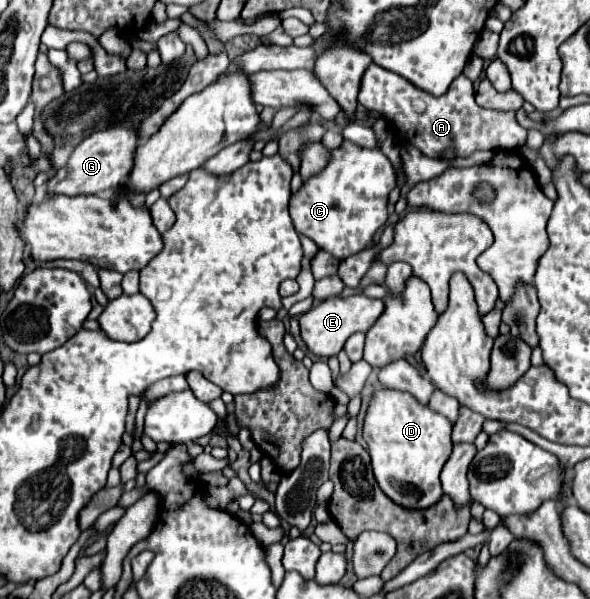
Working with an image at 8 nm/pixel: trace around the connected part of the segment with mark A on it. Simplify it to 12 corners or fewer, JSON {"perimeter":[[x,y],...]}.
{"perimeter":[[370,64],[358,102],[428,158],[514,150],[514,112],[478,106],[464,74],[430,96]]}

